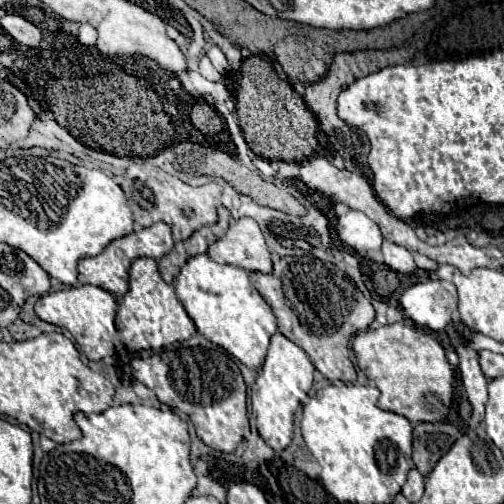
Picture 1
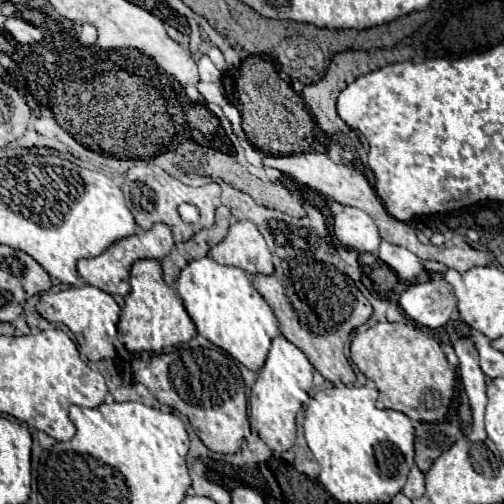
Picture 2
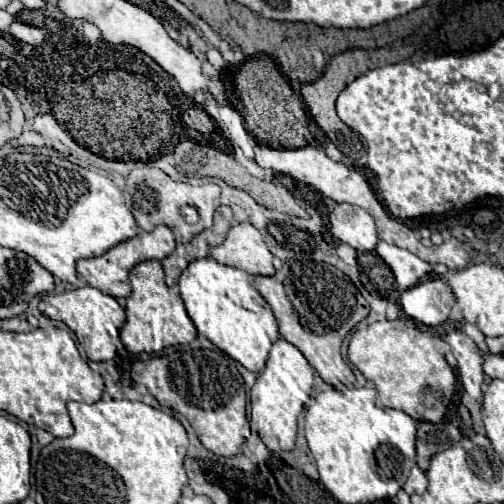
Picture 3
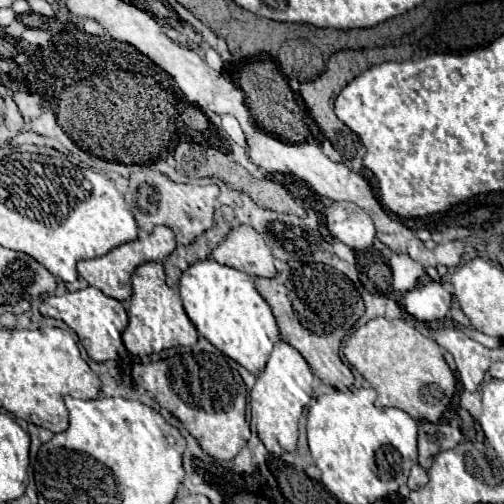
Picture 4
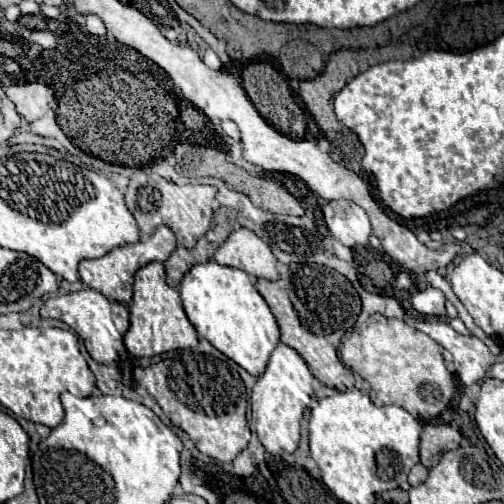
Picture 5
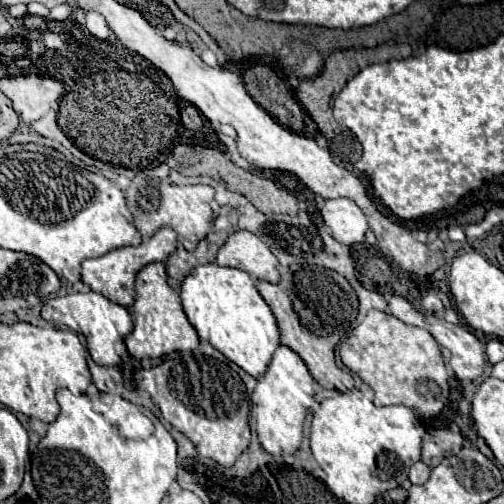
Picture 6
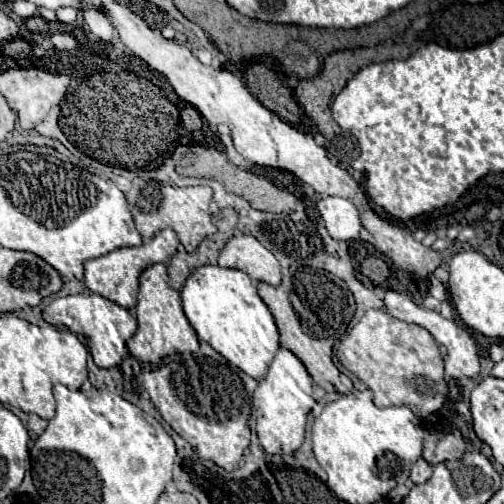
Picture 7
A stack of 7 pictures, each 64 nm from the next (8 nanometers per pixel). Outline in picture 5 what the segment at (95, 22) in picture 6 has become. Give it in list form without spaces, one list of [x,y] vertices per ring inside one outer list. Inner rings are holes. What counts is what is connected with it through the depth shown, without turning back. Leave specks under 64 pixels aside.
[[[88,14],[86,16],[86,28],[94,36],[106,36],[106,26],[104,26],[104,22],[96,14]]]

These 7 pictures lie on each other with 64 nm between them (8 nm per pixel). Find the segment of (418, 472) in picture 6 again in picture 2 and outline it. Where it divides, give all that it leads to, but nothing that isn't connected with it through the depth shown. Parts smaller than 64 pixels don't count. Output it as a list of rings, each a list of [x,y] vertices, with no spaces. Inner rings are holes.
[[[414,466],[408,474],[408,482],[404,484],[402,492],[408,496],[408,498],[420,498],[424,494],[424,474]]]

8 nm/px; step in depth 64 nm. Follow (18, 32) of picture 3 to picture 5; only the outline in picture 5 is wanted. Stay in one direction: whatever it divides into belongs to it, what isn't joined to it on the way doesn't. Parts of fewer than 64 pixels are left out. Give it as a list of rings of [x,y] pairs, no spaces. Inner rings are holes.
[[[34,30],[30,38],[44,49],[54,49],[57,46],[56,36],[48,30]]]

